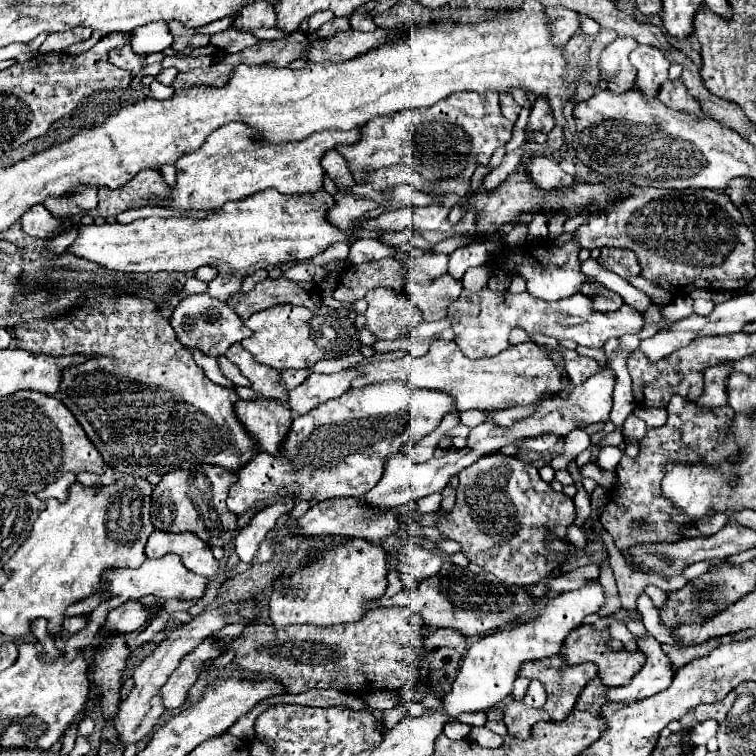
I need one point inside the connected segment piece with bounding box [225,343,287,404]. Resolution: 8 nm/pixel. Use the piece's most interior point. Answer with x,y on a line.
265,380

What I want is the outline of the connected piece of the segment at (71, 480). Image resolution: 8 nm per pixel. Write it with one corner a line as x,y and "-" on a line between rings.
67,472
67,474
63,474
55,484
47,486
45,490
41,490
41,492
37,494
37,498
39,498
39,500
55,498
55,500
65,502
65,500
67,500
67,494
69,494
69,488
71,488
75,482
77,482
77,480
75,480
75,476
73,476
71,472

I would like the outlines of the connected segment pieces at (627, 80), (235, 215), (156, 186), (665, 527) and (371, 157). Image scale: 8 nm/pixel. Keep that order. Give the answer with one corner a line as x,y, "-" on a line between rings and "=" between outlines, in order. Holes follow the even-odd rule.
619,36
603,50
603,54
599,58
599,70
601,70
601,80
605,82
607,90
621,94
621,92
633,88
635,70
629,62
629,54
635,46
637,46
637,42
633,38
=
323,188
317,190
317,194
297,194
297,196
279,194
277,190
263,190
261,194
253,194
253,196
243,198
243,200
227,202
221,210
207,212
205,218
189,218
189,216
177,216
177,218
143,218
143,220
135,220
135,222
131,222
131,224
117,224
117,222
107,224
107,222
105,222
105,224
83,226
83,228
79,228
77,240
75,240
65,252
67,252
67,254
73,254
73,256
77,256
77,258
83,258
83,260
87,260
87,262
93,262
93,264
97,264
97,266
103,266
103,268
107,268
107,270
115,270
115,272
163,272
163,270
165,270
165,272
193,272
193,270
197,270
199,266
215,266
215,268
219,270
219,276
209,282
209,296
219,298
219,300
225,302
231,294
235,294
235,292
241,290
241,284
243,284
243,280
245,280
249,274
253,274
253,272
257,272
257,270
261,270
261,268
285,264
285,262
291,262
291,260
299,260
299,262
301,262
301,260
309,260
311,256
317,256
317,254
325,252
329,246
333,246
333,244
337,244
337,242
345,242
355,230
359,230
359,228
341,230
341,228
337,228
337,226
331,226
331,222
327,220
327,212
329,212
329,208
331,208
333,204
335,204
333,196
331,196
327,190
323,190
=
143,170
139,172
129,184
119,190
99,190
99,206
89,210
89,216
117,216
123,210
141,208
147,198
161,200
169,192
163,176
157,170
=
673,396
669,406
669,420
659,428
649,428
643,440
639,442
639,454
629,458
623,454
617,466
617,488
609,498
601,514
601,526
613,536
615,546
619,550
629,548
633,544
647,542
677,542
683,540
681,530
695,526
689,518
685,518
669,500
661,496
661,480
665,476
667,462
707,462
717,466
723,460
731,460
737,454
737,446
733,442
723,442
729,434
729,420
735,415
728,405
715,409
704,409
694,402
-
637,518
643,518
643,530
635,524
=
457,92
429,108
413,108
413,110
403,110
403,112
387,114
387,116
377,116
375,120
367,122
361,128
359,142
349,144
349,146
337,146
335,150
347,158
351,174
353,174
353,178
357,178
357,182
363,182
365,174
371,170
379,170
379,168
395,166
395,164
407,164
413,170
417,170
423,178
435,180
435,178
457,176
471,164
485,166
489,162
491,154
511,140
511,130
513,130
513,122
509,122
501,114
499,94

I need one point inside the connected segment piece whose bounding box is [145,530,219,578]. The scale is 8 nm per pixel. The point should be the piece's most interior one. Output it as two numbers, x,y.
196,555

